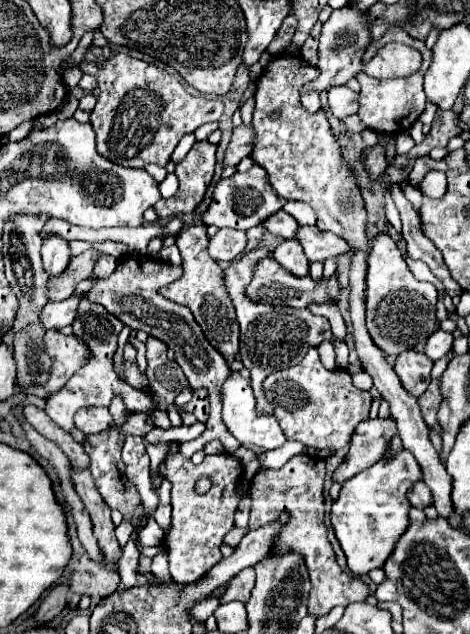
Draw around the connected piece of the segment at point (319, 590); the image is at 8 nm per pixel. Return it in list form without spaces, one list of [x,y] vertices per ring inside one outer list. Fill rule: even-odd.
[[[298,454],[290,458],[280,470],[260,470],[254,476],[254,482],[250,488],[250,496],[252,496],[250,528],[260,528],[260,526],[266,526],[268,522],[274,522],[284,510],[290,512],[288,526],[282,530],[282,534],[276,536],[272,550],[274,552],[296,550],[304,556],[310,572],[310,580],[312,580],[312,590],[308,596],[308,614],[316,618],[328,614],[334,606],[364,602],[370,594],[370,588],[366,582],[346,574],[336,562],[336,554],[328,542],[328,532],[324,526],[322,486],[324,486],[324,460]]]

